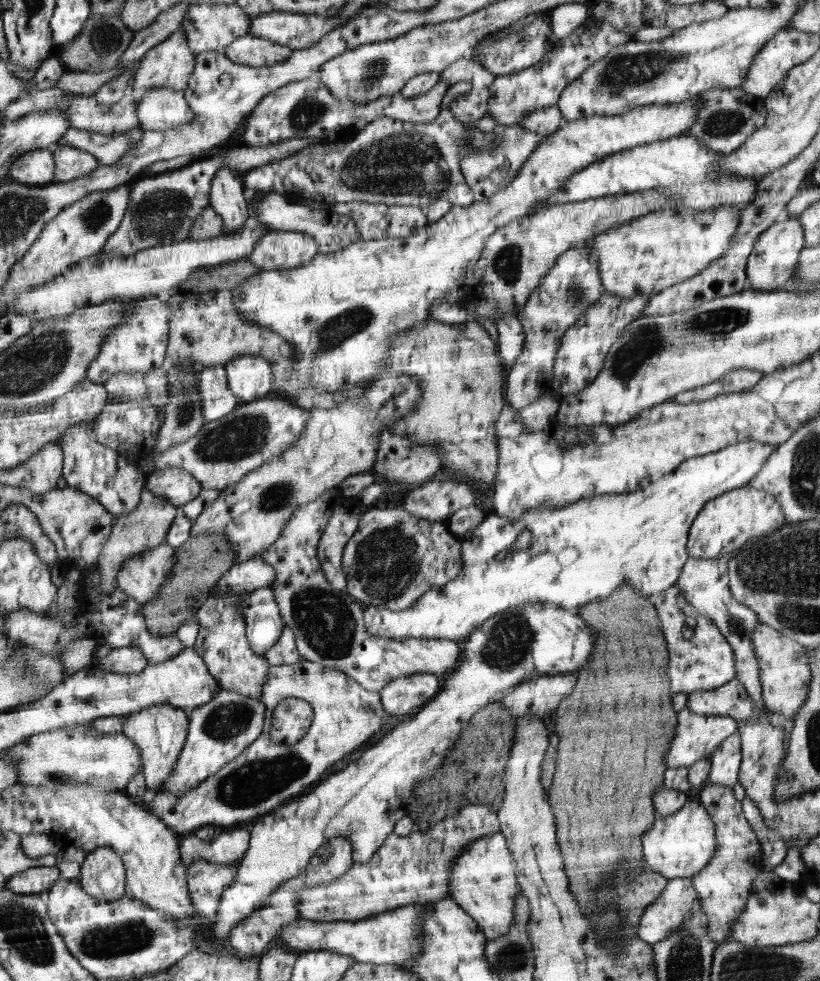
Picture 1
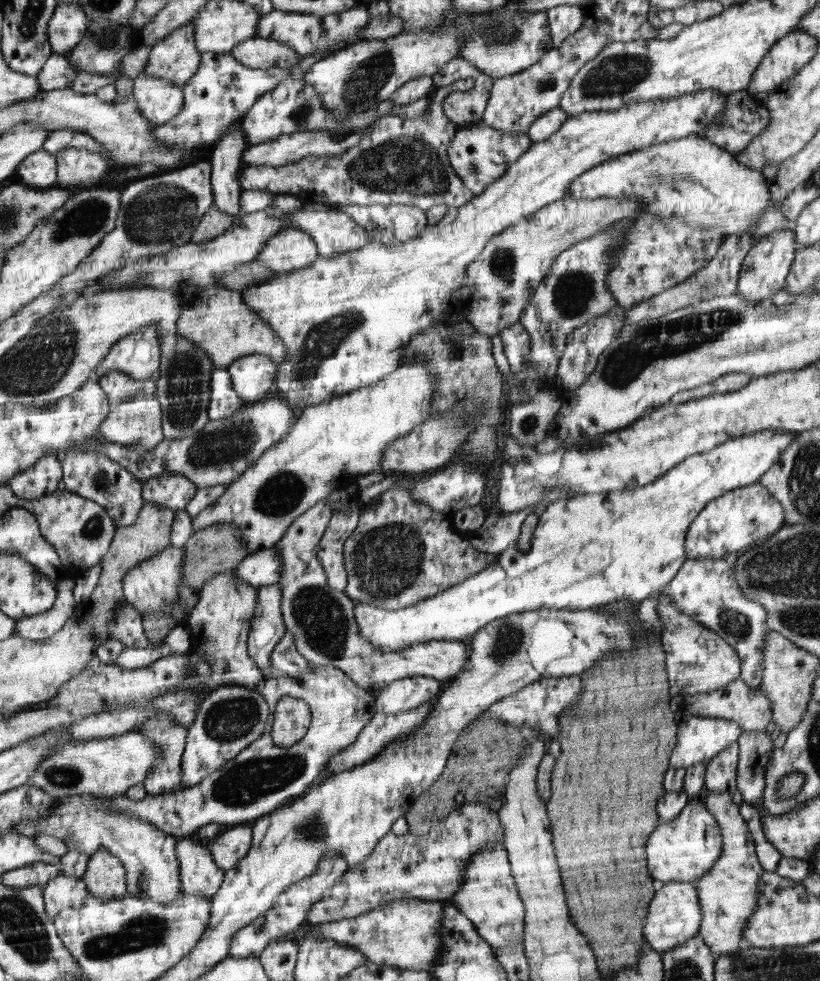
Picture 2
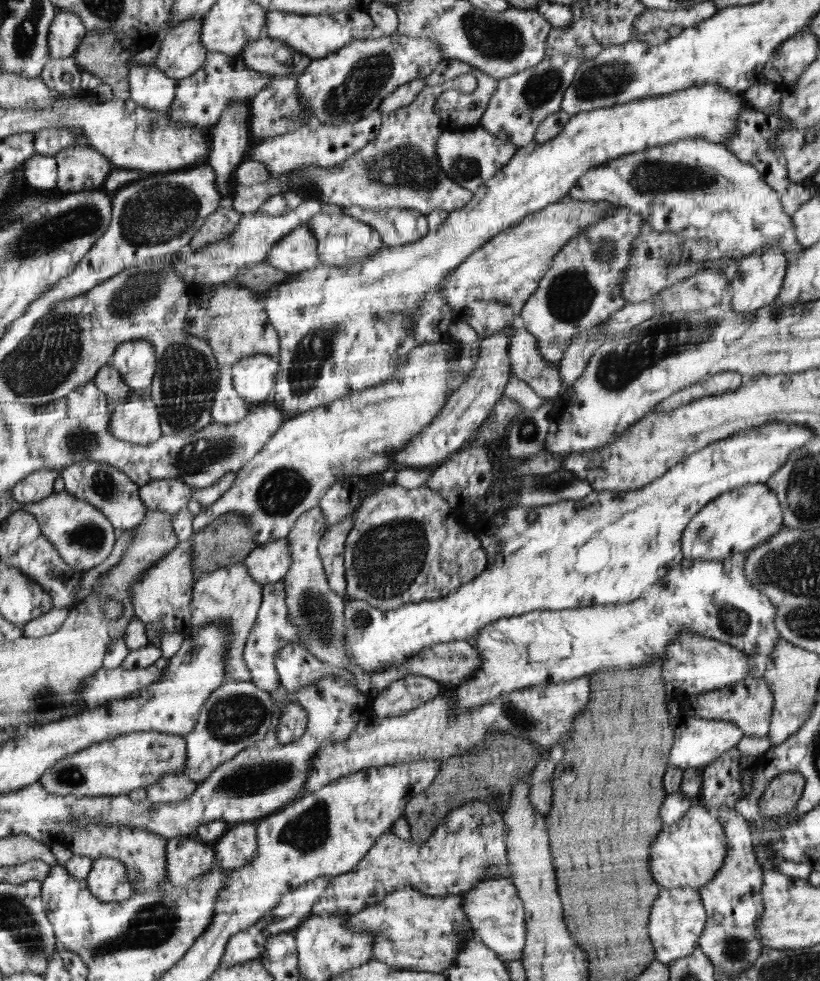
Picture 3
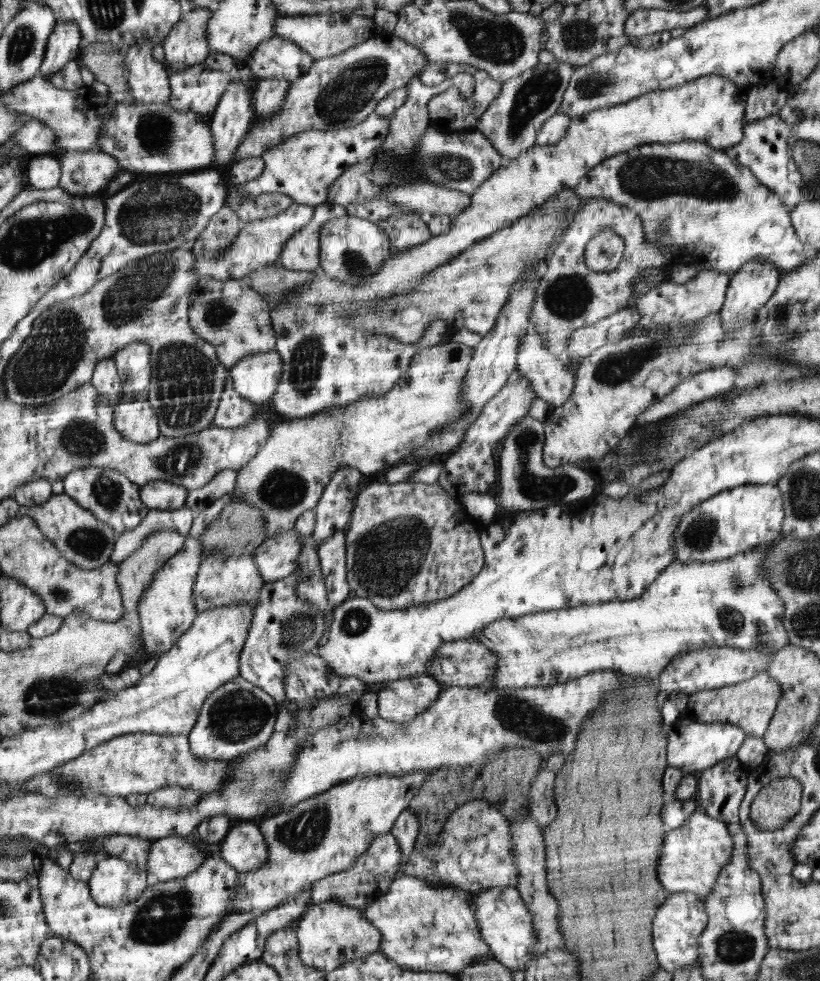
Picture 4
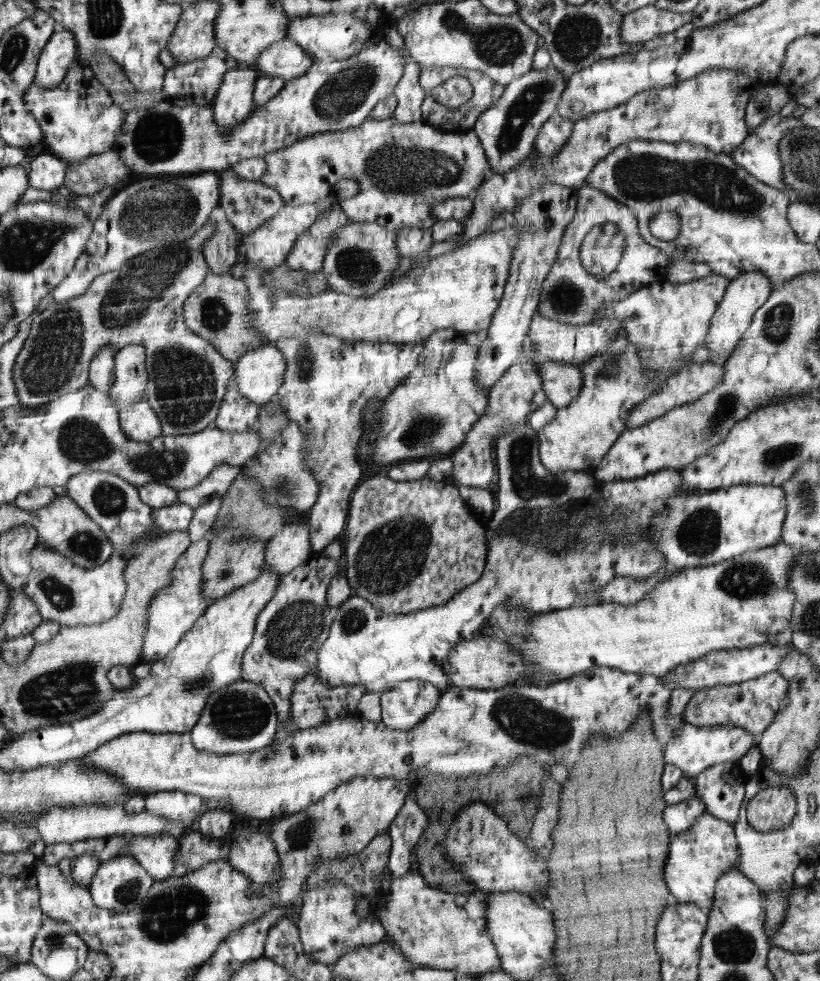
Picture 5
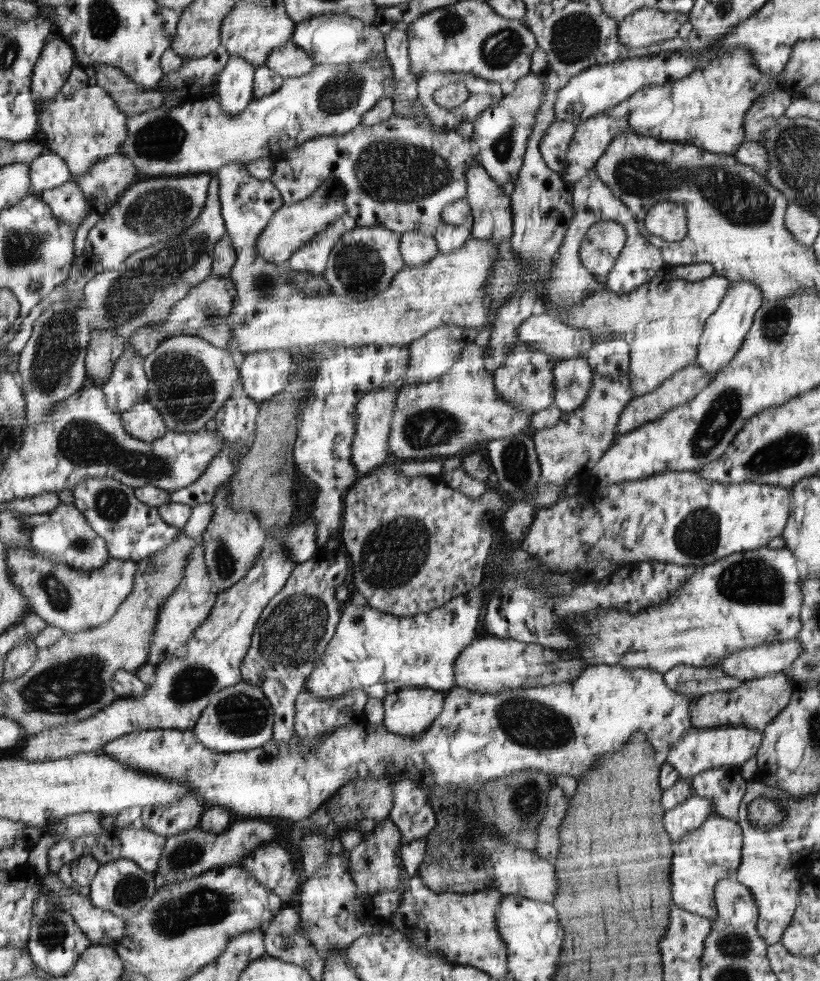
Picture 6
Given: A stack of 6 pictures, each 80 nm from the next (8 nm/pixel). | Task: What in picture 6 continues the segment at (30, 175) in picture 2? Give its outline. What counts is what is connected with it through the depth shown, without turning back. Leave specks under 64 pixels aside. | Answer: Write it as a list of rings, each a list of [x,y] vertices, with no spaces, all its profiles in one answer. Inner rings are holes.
[[[53,152],[37,157],[28,166],[31,171],[31,188],[37,193],[55,189],[72,178],[70,168]]]

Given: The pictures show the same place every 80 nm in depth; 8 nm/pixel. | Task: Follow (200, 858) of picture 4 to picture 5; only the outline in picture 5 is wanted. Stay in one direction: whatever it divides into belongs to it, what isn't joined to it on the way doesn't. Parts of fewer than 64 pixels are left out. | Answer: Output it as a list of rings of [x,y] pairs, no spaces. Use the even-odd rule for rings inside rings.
[[[124,834],[104,838],[88,838],[88,840],[74,843],[46,845],[42,860],[46,861],[48,866],[57,866],[64,858],[72,860],[75,857],[86,854],[94,856],[96,859],[100,860],[100,863],[119,856],[128,856],[133,857],[138,863],[142,864],[154,881],[165,881],[181,873],[177,871],[178,863],[174,861],[176,852],[178,852],[178,840],[172,836],[168,836],[168,834],[162,834],[162,836],[130,836],[130,834]]]

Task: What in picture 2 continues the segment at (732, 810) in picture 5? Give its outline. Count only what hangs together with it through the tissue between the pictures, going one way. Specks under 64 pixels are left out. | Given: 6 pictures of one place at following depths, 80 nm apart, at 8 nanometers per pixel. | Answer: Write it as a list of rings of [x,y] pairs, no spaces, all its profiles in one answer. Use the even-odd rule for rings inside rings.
[[[733,742],[706,763],[705,786],[709,792],[728,792],[738,788],[739,745]]]

